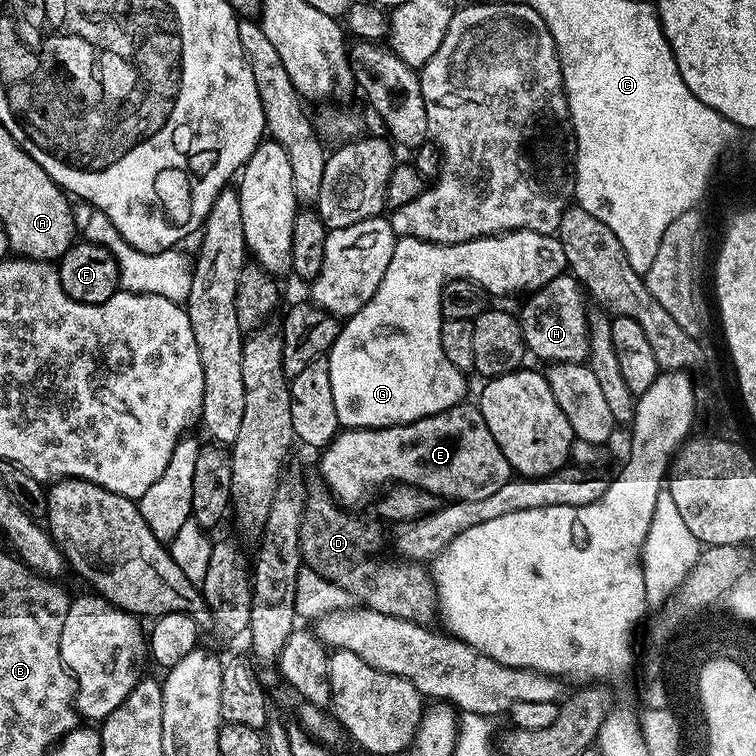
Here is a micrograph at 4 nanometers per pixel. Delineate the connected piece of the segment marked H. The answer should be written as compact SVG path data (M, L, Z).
M571 274L559 276L546 282L546 286L531 293L525 300L528 301L525 302L524 309L518 312L525 349L531 355L533 352L540 360L548 360L549 365L585 363L590 352L590 304L579 280Z

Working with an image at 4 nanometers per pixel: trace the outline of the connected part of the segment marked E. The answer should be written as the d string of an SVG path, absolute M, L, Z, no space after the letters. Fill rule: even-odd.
M461 402L450 410L415 420L412 424L395 424L389 428L345 428L337 432L332 441L319 453L320 476L329 488L331 499L341 509L356 510L372 496L379 484L395 486L410 484L430 494L453 500L474 500L494 494L513 475L512 467L506 462L506 454L494 442L486 418L482 418L475 403Z

